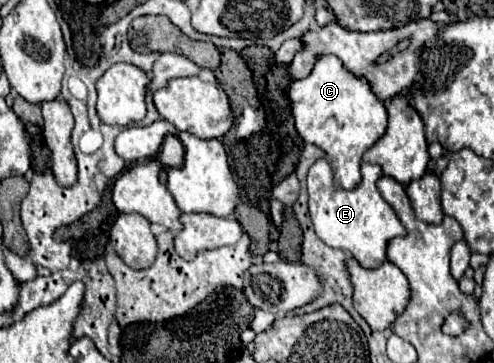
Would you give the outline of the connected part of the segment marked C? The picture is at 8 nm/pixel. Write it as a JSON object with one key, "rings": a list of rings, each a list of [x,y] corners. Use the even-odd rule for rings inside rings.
{"rings":[[[318,56],[312,72],[302,80],[292,80],[286,94],[290,98],[292,116],[294,116],[296,130],[302,136],[302,140],[322,148],[326,152],[326,156],[330,158],[328,162],[332,164],[336,186],[344,188],[344,190],[352,190],[360,182],[360,160],[362,160],[364,150],[368,150],[386,132],[388,116],[386,116],[384,104],[368,88],[368,82],[364,78],[358,78],[352,72],[348,72],[336,56]]]}

